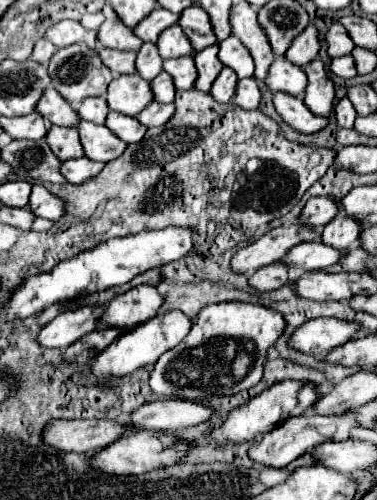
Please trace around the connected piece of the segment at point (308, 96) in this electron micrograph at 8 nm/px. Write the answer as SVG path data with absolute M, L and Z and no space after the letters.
M315 58L307 68L307 90L305 90L305 104L313 114L319 116L329 116L333 110L333 100L335 100L335 84L323 64L323 60Z

